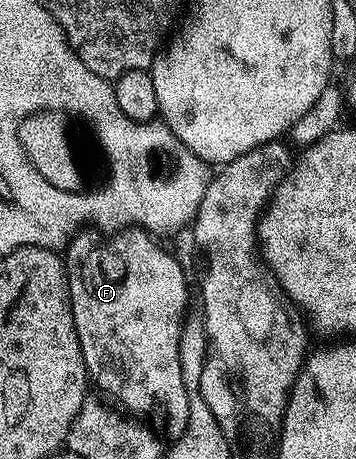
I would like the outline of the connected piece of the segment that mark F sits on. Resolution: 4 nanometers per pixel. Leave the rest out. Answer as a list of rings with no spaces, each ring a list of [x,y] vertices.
[[[120,231],[104,239],[108,241],[95,241],[84,236],[73,237],[67,246],[66,272],[74,327],[78,331],[78,343],[82,347],[89,378],[113,393],[130,409],[138,411],[155,404],[162,405],[168,416],[171,436],[180,437],[189,414],[187,391],[182,383],[182,368],[179,367],[179,339],[186,320],[184,307],[188,303],[189,278],[176,262],[176,257],[167,248],[164,250],[156,242],[159,240],[146,231]]]

